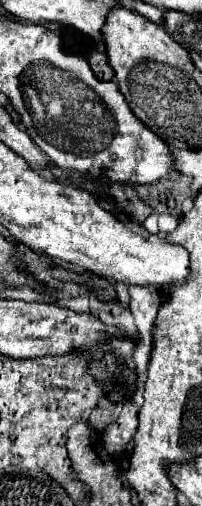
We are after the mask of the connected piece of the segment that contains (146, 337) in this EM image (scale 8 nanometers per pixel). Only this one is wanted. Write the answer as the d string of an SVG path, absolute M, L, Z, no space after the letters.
M129 285L129 295L129 309L139 331L139 341L135 341L133 355L137 363L137 375L139 379L143 379L143 371L149 365L153 345L153 321L161 305L161 295L155 285Z

